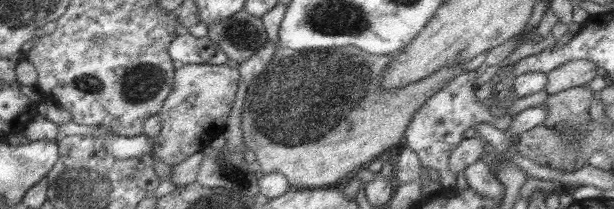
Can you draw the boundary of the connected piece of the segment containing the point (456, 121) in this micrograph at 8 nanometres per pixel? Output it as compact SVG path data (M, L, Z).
M475 71L459 72L450 78L439 92L433 94L414 112L404 130L402 144L417 154L423 168L432 168L439 173L438 184L441 185L441 188L455 188L456 176L450 171L448 158L459 141L463 140L461 134L467 128L475 124L485 123L503 131L508 128L512 121L512 115L509 114L499 117L491 115L489 107L475 99L475 95L473 95L474 79Z

